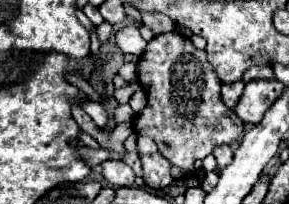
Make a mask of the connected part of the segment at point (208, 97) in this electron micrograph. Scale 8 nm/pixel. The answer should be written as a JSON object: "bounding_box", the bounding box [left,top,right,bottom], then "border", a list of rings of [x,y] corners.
{"bounding_box":[132,31,244,177],"border":[[[178,31],[154,37],[138,61],[138,79],[148,95],[146,107],[134,115],[132,131],[152,137],[158,151],[186,175],[196,177],[196,163],[218,145],[240,141],[244,123],[222,103],[220,79],[206,61],[206,51],[196,49]]]}

